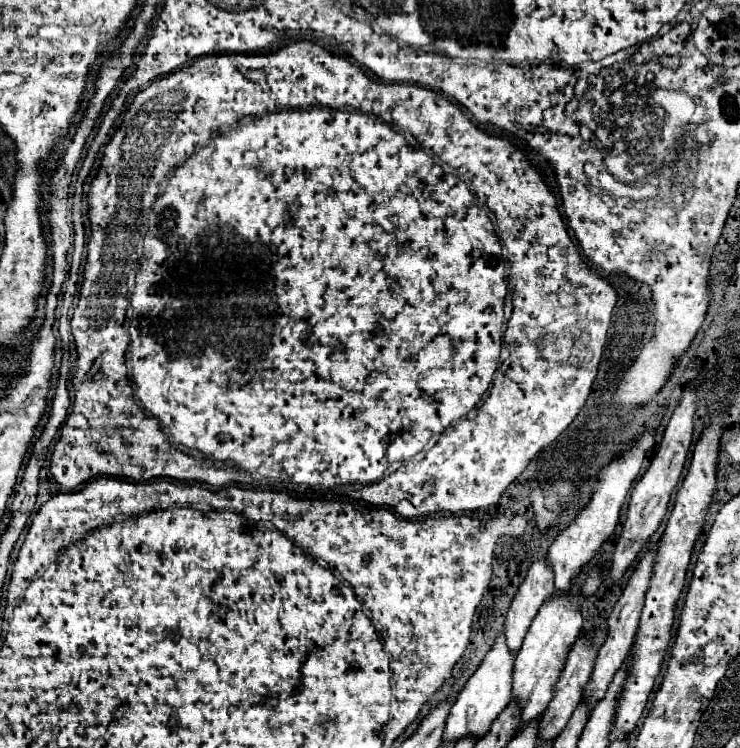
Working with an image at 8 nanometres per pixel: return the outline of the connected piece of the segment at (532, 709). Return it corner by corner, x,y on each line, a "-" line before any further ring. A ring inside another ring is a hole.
555,596
541,606
539,614
535,616
523,640
523,646
513,666
513,700
519,704
519,710
521,710
521,726
515,732
519,732
531,720
543,714
545,706
549,704
553,696
553,686
557,682
557,676
561,674
565,666
565,658
567,658
565,652
579,638
581,626
583,626
583,616
575,596
565,596
565,598

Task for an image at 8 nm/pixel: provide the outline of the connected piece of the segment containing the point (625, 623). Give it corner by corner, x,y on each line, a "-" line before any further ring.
657,544
649,550
647,556
641,558
641,562
639,562
637,568
633,570
633,574
631,574
631,578
629,578
629,584
627,584
627,588
623,590
619,602
617,602
617,604
611,608
611,612
609,612
605,646
599,648
597,658
595,658
595,666
593,666
593,674
591,674
589,682
587,682
585,688
583,688
583,700
587,700
587,704
589,704
587,714
591,714
593,708
597,706
597,702
601,702
601,698
605,698
605,692
607,692
609,684
613,682
613,674
623,666
623,662
625,662
625,658
627,658
627,654
629,654
629,650
631,650
631,644
633,644
633,638
635,638
635,632
637,632
637,622
639,622
639,616
641,616
641,610
643,610
645,590
647,590
649,580
651,580
651,574
653,574
655,548
657,548

